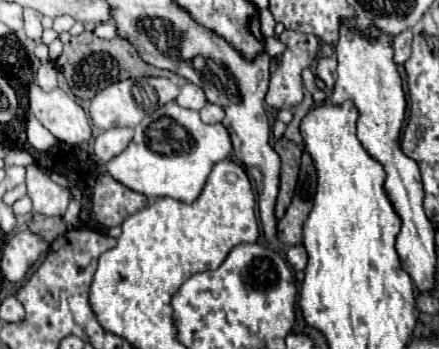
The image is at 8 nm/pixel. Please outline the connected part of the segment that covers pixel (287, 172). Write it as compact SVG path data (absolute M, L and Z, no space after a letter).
M280 138L274 142L274 150L278 152L282 160L282 174L280 174L280 194L276 200L276 218L280 220L292 200L296 180L298 180L298 170L300 170L300 148L290 142L288 138Z

